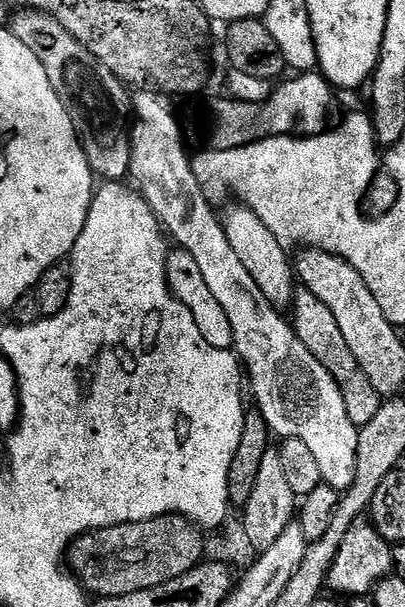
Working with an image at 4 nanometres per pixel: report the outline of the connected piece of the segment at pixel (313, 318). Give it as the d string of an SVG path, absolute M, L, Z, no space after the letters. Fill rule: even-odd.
M301 287L294 292L293 304L291 306L291 324L293 330L297 332L297 337L323 363L327 375L335 379L339 391L343 395L343 407L347 407L347 415L351 423L363 426L375 419L375 411L379 411L383 397L375 387L371 387L371 379L363 375L363 367L355 363L355 355L351 355L351 347L347 347L342 333L339 332L339 323L335 323L335 315L325 306L320 299L315 299L315 295L310 289Z

